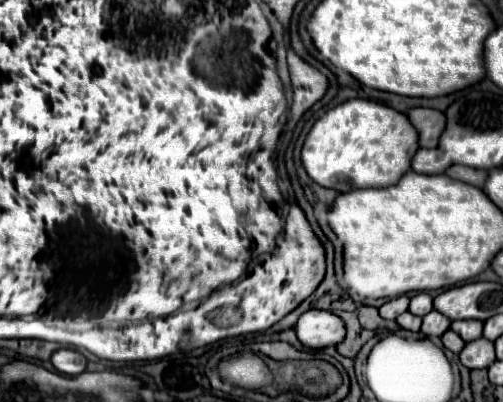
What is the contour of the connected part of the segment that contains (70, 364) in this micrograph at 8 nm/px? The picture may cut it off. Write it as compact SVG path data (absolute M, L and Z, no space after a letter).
M61 348L57 352L53 352L51 356L51 364L55 366L57 372L67 374L67 376L77 376L81 372L85 372L85 356L79 354L77 350L69 350L69 348Z

